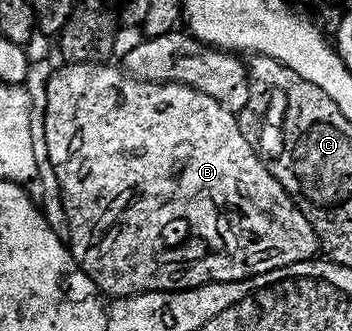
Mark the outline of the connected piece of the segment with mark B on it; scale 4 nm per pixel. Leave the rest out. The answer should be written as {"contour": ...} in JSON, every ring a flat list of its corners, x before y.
{"contour":[[103,64,101,66,71,66,63,65,55,69,47,86,48,108,47,108,47,140,48,156,50,157,52,168,55,169,59,178,59,190,62,193,64,208,67,210,68,224,71,225,71,238,68,243,70,253,73,254,77,269,84,271,89,278,97,284,101,293,111,299,132,298,136,294,157,294,159,292,177,292,179,290,197,290,199,286,209,286,219,282,242,282,246,278,255,278,268,272,276,272,280,268,288,268,292,264,300,264,317,259,320,254,320,243,312,224,300,213,294,201,284,192,284,188,268,172,265,161,259,158,255,146,250,144,241,134,238,118,231,110,226,110,216,100,210,96,204,96,199,90,193,90,187,86,177,86,176,84,156,84,155,82,140,82,137,78,131,78,125,69,114,64]]}

